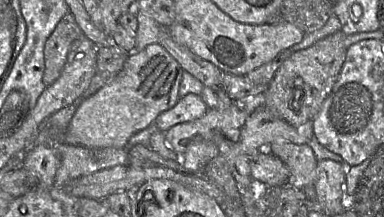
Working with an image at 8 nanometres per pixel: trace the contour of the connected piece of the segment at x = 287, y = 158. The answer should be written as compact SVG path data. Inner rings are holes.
M274 142L269 146L269 151L288 167L291 186L303 189L314 185L317 177L317 159L308 144Z

